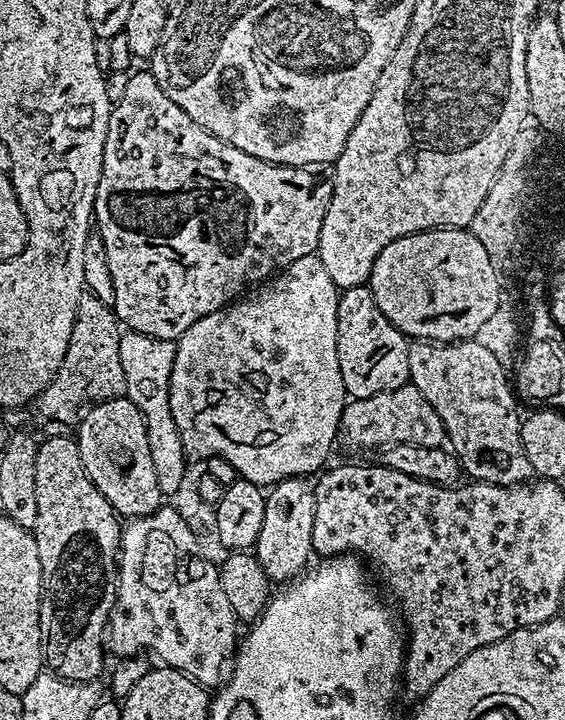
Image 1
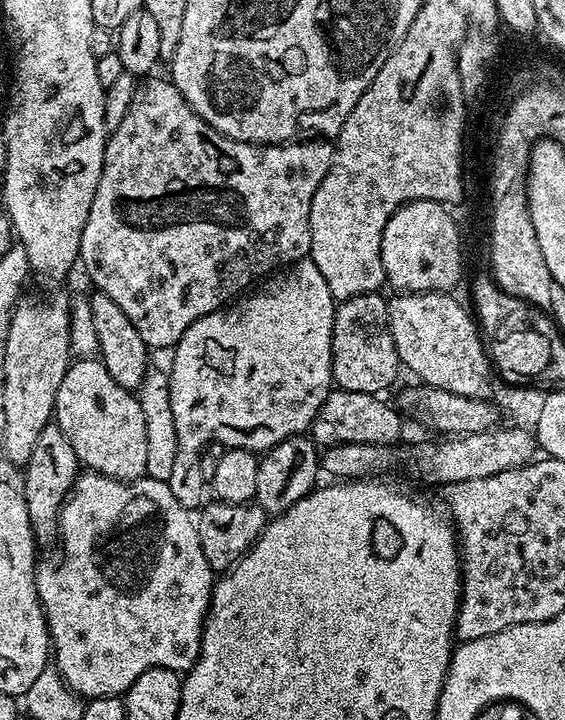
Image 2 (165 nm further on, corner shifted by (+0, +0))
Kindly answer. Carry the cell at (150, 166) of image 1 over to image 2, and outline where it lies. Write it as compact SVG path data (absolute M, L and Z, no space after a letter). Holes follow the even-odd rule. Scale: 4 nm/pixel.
M144 78L135 85L130 108L118 126L111 129L104 145L104 165L102 178L94 190L94 202L90 202L90 214L80 239L79 263L84 264L84 272L92 279L92 288L106 294L126 314L134 324L142 341L149 349L175 349L176 343L186 334L186 330L198 318L225 307L233 298L239 297L249 287L255 276L275 273L277 270L303 260L312 250L312 231L310 230L310 206L314 194L332 169L333 145L324 138L304 138L299 142L287 144L247 144L241 140L231 140L223 136L188 105L186 98L172 83L171 79L152 80Z

